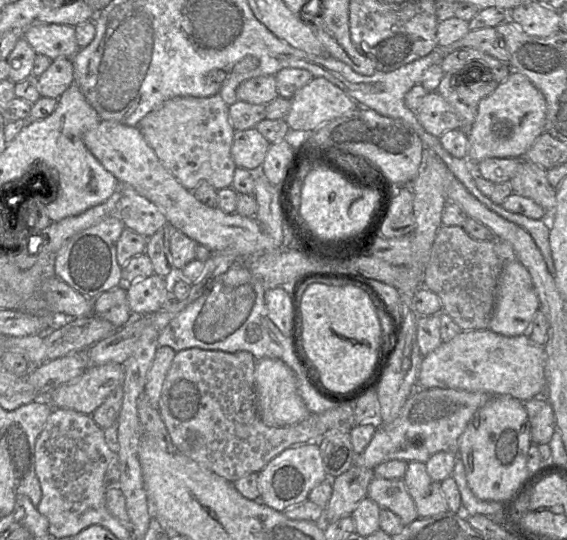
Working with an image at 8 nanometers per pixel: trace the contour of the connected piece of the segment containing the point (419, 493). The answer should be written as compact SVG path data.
M418 461L407 463L403 482L414 501L418 518L426 518L448 511L440 482L434 481L428 475L425 463Z

